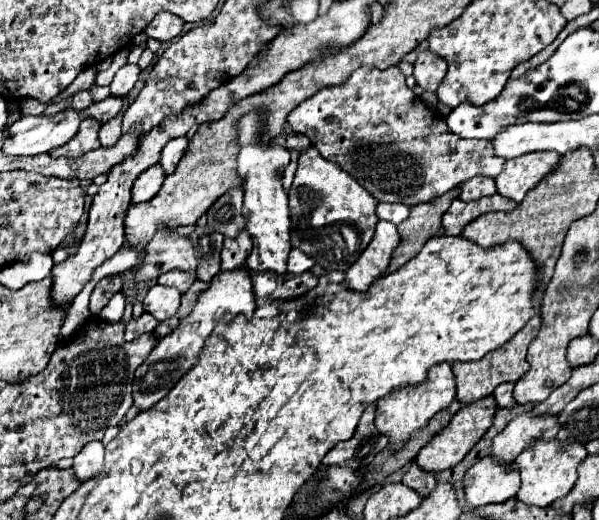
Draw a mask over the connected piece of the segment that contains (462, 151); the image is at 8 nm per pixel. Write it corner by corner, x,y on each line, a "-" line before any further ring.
373,66
357,68
345,84
323,88
309,100
301,102
289,114
287,122
295,134
309,136
311,146
317,148
325,160
345,168
345,172
357,178
357,182
379,202
403,202
407,206
429,202
473,176
497,178
505,164
505,160
495,156
491,140
465,140
453,136
445,124
445,116
441,116
437,108
427,106
411,88
407,88
405,76
397,66
387,70

